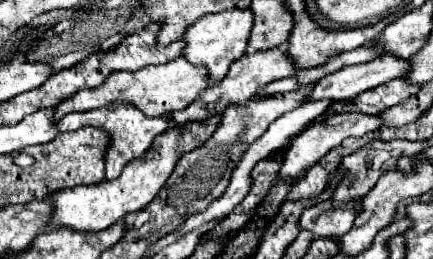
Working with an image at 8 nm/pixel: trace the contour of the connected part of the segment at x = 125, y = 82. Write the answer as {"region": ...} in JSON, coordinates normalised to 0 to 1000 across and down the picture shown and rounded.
{"region":[[[411,220],[383,251],[337,259],[314,282],[291,282],[291,274],[259,282],[245,297],[245,313],[231,336],[189,344],[189,351],[171,359],[171,375],[157,375],[152,390],[143,390],[143,405],[125,413],[125,459],[134,467],[143,444],[166,436],[166,429],[236,421],[259,398],[305,398],[337,452],[374,452],[374,444],[388,444],[411,421],[430,421],[457,375],[457,359],[467,359],[476,336],[480,336],[476,274],[448,259],[430,228]]]}

